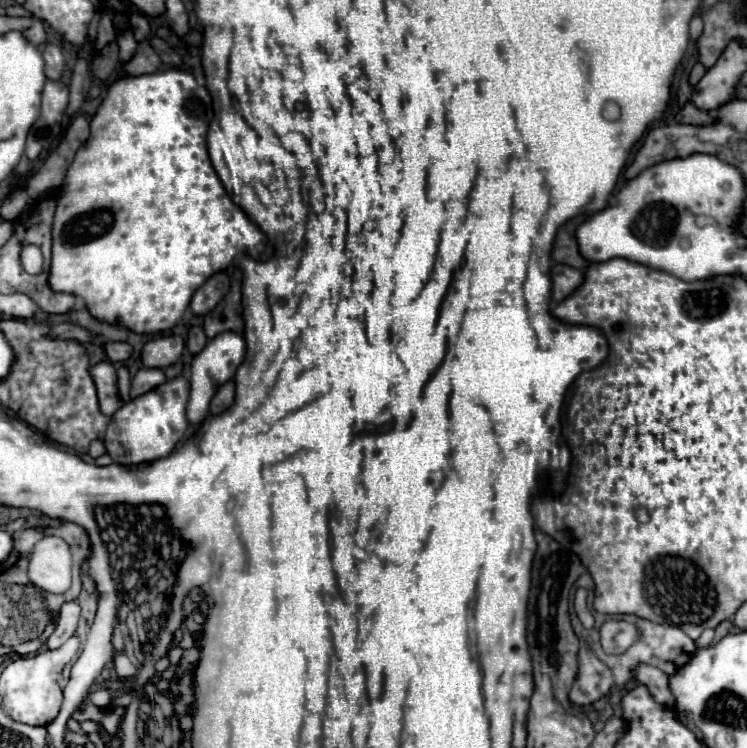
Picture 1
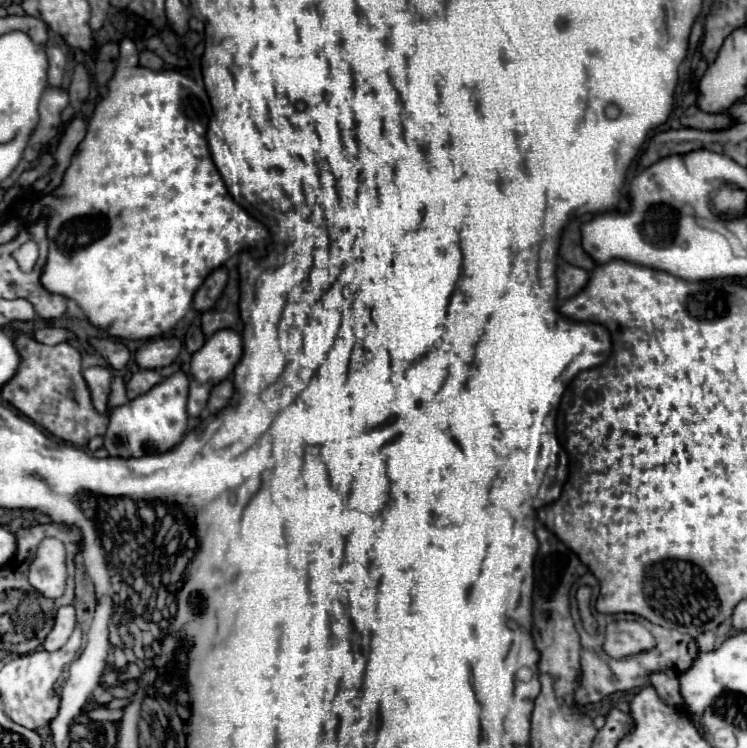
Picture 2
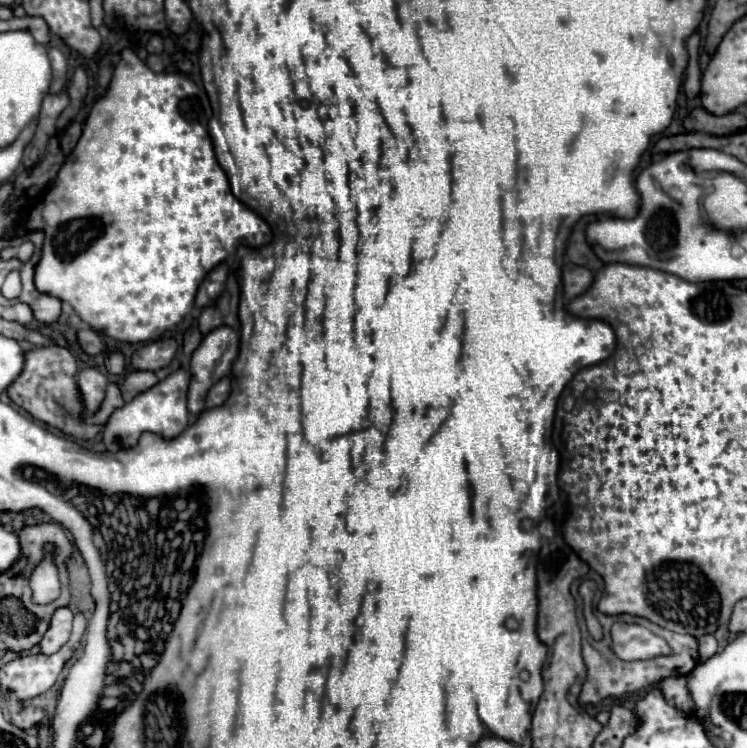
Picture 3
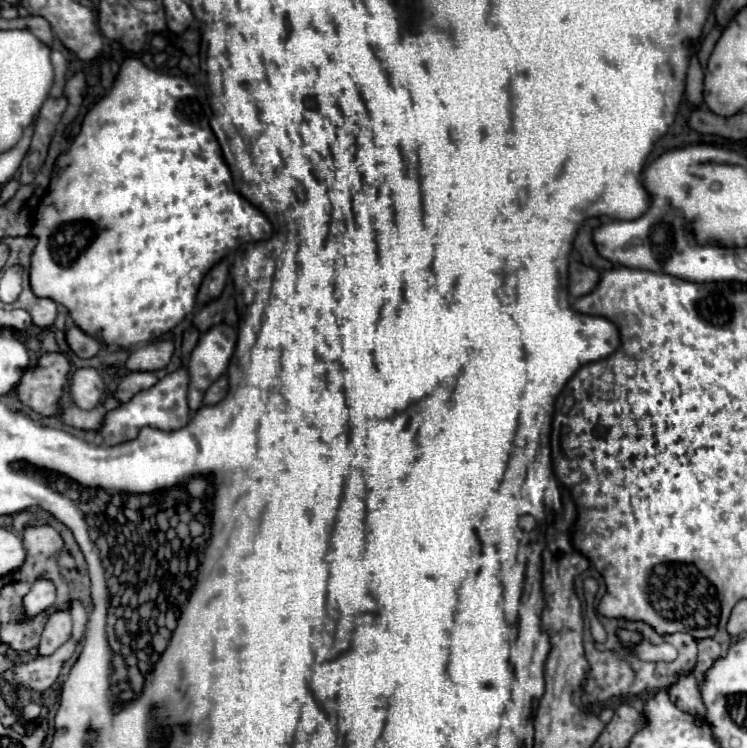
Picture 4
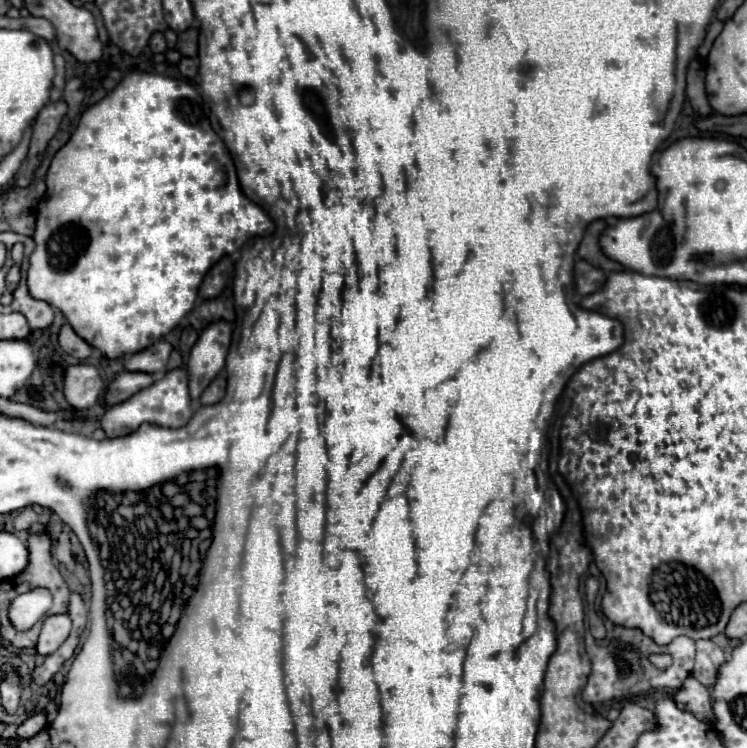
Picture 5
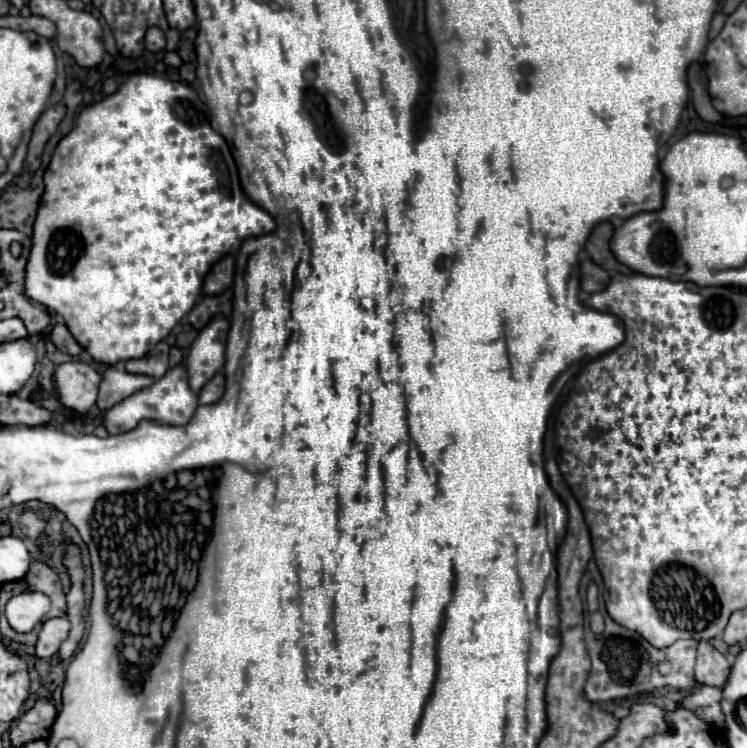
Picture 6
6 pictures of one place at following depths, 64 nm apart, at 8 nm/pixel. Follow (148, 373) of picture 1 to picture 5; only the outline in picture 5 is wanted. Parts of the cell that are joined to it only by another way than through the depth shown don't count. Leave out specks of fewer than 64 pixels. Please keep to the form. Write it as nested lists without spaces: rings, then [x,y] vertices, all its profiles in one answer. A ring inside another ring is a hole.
[[[118,372],[104,394],[104,402],[106,406],[114,406],[120,404],[124,400],[128,400],[132,394],[136,394],[138,390],[150,386],[154,382],[154,376],[144,374],[144,372]]]

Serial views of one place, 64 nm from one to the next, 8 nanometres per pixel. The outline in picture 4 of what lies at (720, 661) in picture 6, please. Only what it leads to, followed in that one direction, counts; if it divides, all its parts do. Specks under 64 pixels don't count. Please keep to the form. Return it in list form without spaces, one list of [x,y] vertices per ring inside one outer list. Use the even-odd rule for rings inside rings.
[[[704,638],[698,640],[698,660],[696,660],[696,668],[692,670],[692,676],[696,676],[696,680],[704,680],[706,670],[722,656],[722,648],[716,640],[712,638]]]

